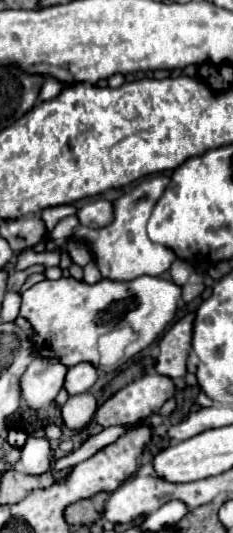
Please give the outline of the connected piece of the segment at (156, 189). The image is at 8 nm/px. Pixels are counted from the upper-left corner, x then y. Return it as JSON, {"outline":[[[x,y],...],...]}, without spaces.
{"outline":[[[154,174],[142,178],[131,192],[123,194],[115,202],[115,220],[109,226],[105,226],[101,230],[91,230],[91,228],[79,226],[73,230],[73,236],[79,240],[85,240],[89,244],[89,248],[93,250],[93,258],[95,258],[95,262],[99,262],[101,276],[123,282],[123,280],[133,280],[143,274],[161,276],[165,270],[169,270],[169,266],[175,260],[175,254],[169,248],[163,248],[163,246],[151,242],[147,236],[147,230],[145,230],[147,220],[149,220],[157,200],[163,196],[167,184],[169,184],[169,176],[165,176],[165,174]]]}

